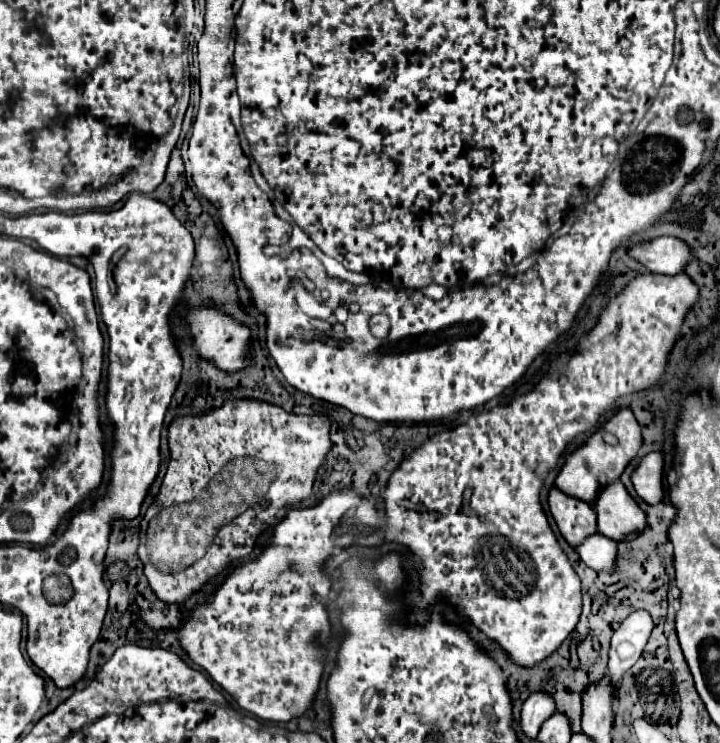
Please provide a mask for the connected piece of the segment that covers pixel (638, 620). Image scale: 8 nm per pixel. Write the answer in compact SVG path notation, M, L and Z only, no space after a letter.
M634 611L612 635L610 643L610 659L606 681L612 687L620 685L624 673L640 659L642 649L650 637L654 623L648 611Z

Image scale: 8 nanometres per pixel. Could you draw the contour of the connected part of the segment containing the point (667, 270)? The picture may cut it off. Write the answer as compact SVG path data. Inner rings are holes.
M656 237L652 241L630 245L628 255L640 265L644 265L650 273L662 275L680 273L692 257L690 247L676 237Z

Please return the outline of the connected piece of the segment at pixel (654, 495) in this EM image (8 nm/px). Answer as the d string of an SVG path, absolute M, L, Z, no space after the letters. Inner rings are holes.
M648 453L632 473L634 491L648 505L658 505L662 501L662 467L662 453Z

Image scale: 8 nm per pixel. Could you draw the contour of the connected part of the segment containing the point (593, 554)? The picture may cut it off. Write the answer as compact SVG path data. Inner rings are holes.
M590 535L582 545L576 547L580 559L596 571L612 571L616 563L616 541L610 541L604 535Z

